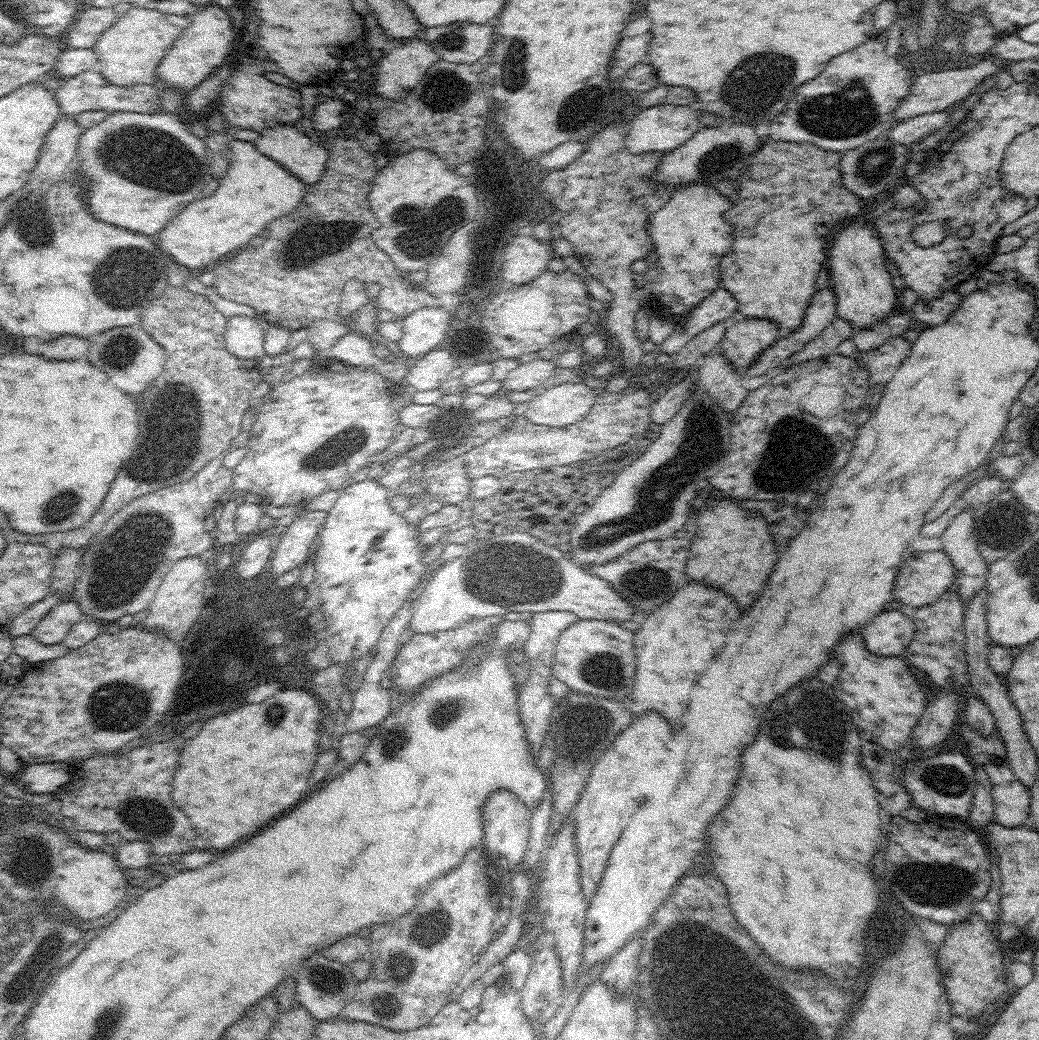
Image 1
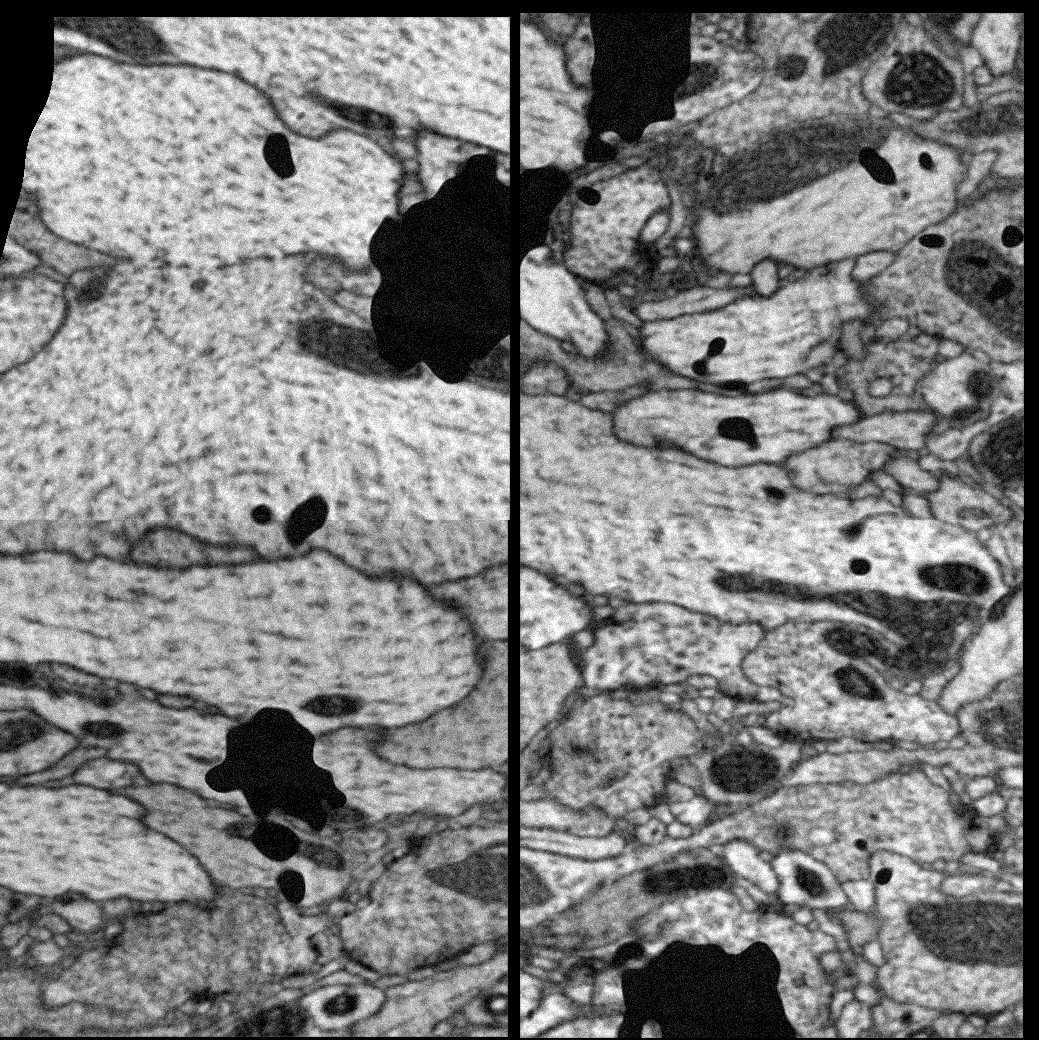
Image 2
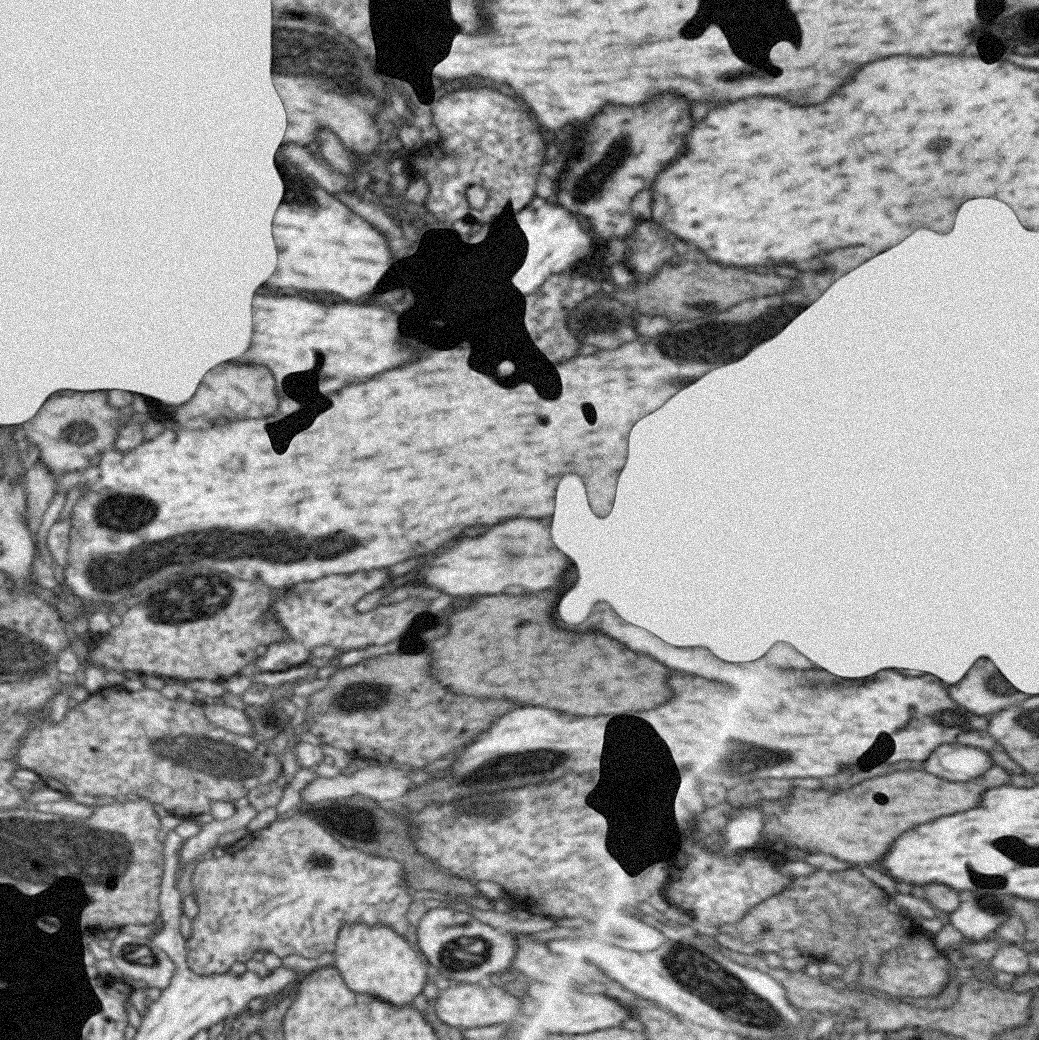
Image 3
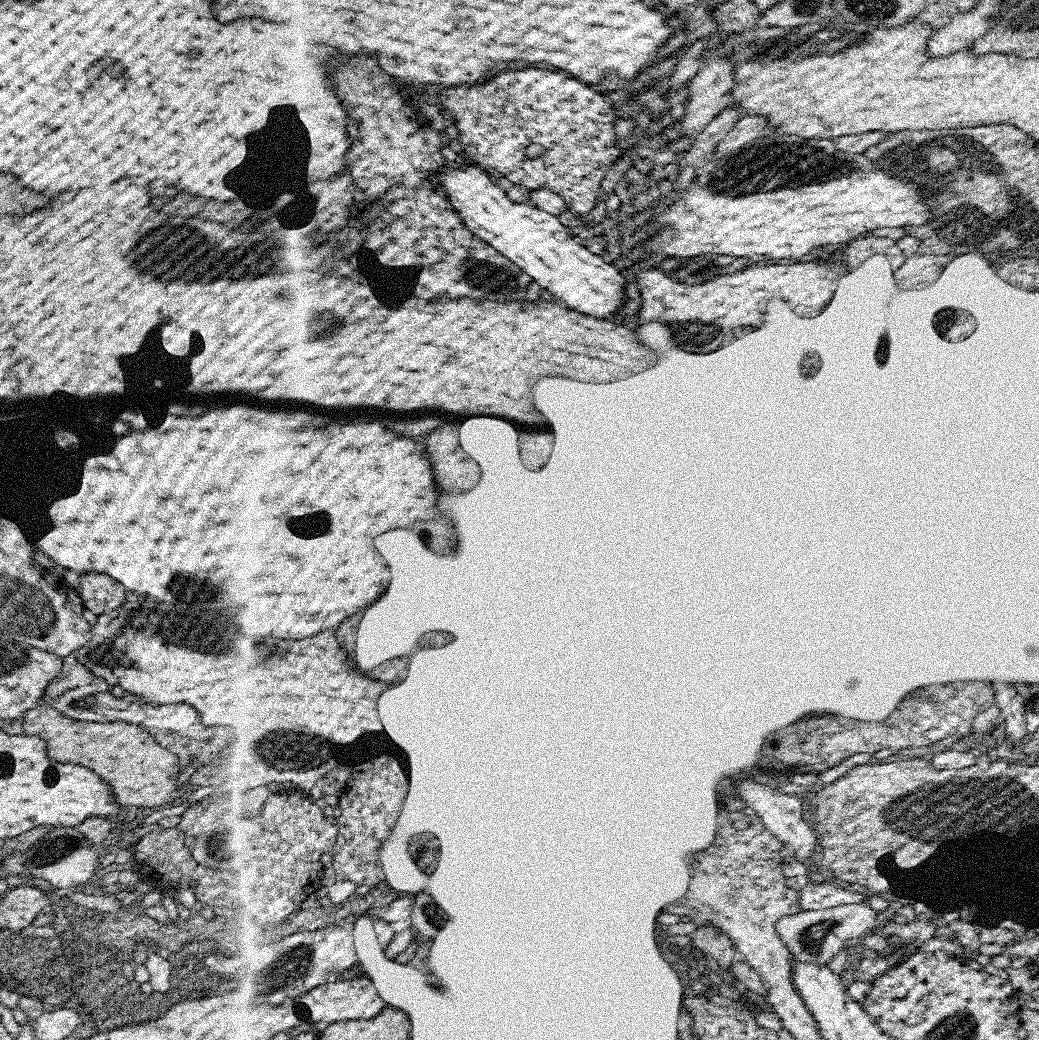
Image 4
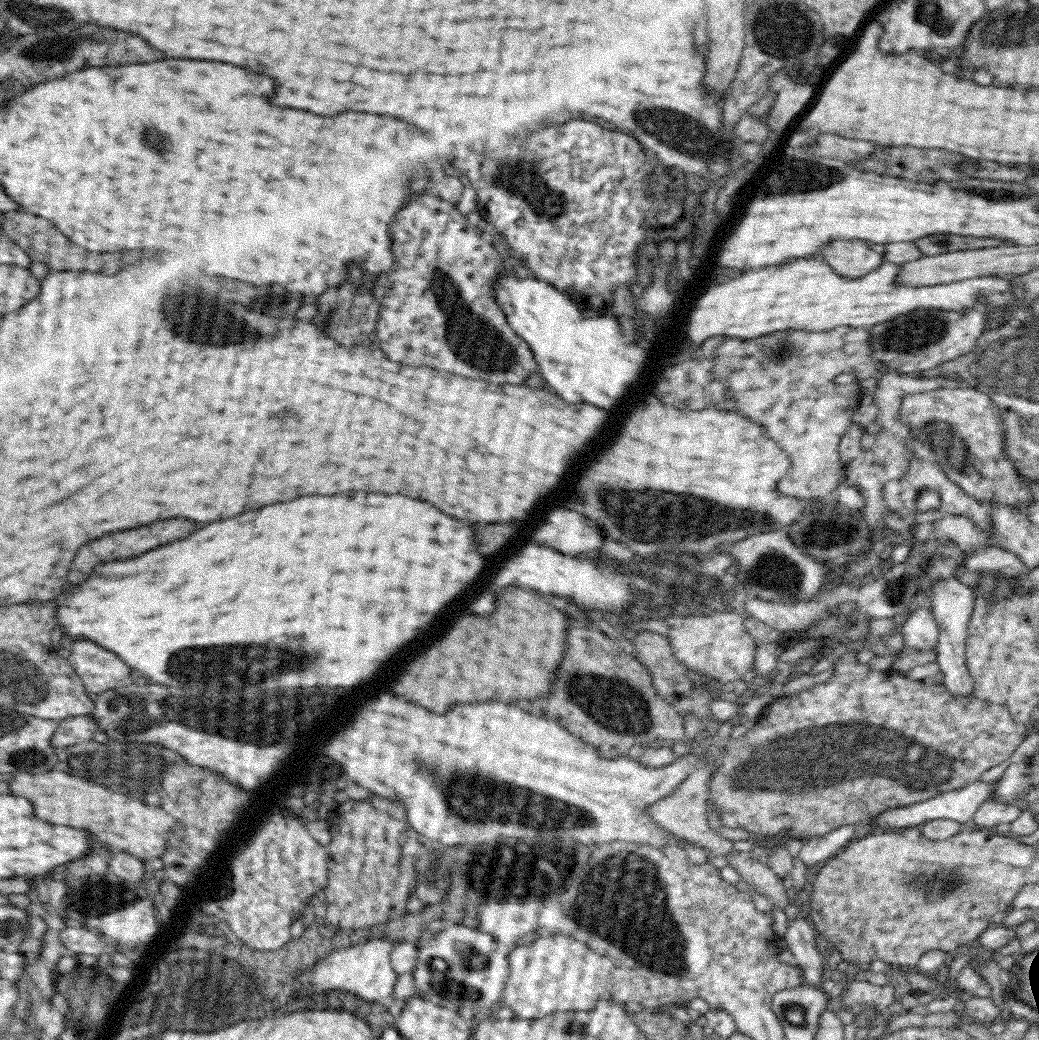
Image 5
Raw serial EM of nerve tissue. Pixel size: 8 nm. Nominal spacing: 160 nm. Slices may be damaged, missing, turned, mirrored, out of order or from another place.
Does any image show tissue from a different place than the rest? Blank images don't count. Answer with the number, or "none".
1

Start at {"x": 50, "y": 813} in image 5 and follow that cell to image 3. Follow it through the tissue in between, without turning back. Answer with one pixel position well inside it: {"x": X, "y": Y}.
{"x": 854, "y": 826}

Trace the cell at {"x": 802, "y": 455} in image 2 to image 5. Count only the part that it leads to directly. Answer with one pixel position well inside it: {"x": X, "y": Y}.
{"x": 782, "y": 374}

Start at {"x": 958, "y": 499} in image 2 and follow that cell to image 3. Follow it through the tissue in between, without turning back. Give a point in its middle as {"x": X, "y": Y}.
{"x": 68, "y": 431}

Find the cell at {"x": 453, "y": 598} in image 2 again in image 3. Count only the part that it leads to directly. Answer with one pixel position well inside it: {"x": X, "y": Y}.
{"x": 519, "y": 557}

